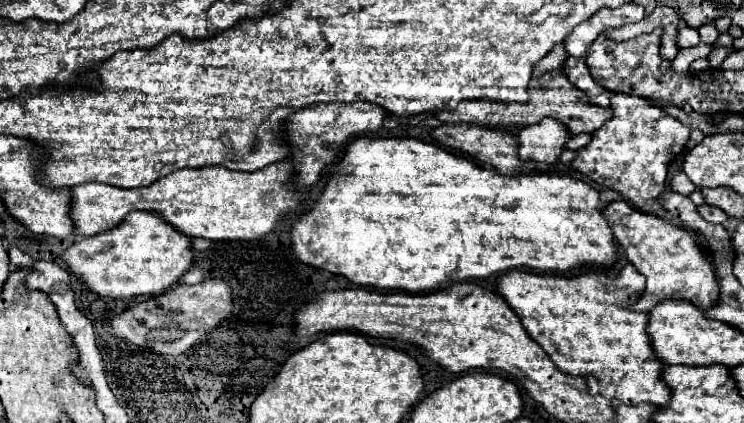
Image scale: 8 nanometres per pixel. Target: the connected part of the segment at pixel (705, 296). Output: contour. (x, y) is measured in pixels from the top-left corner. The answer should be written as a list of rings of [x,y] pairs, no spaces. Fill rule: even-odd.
[[[626,200],[610,202],[604,210],[604,218],[630,264],[634,264],[636,270],[648,278],[646,290],[632,310],[650,312],[662,300],[688,300],[702,310],[708,310],[716,304],[720,286],[706,236],[682,226],[674,226],[672,222],[654,214],[644,214],[632,208]]]

